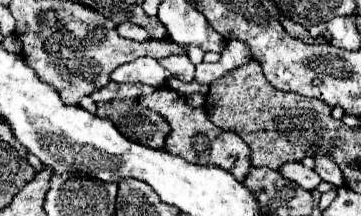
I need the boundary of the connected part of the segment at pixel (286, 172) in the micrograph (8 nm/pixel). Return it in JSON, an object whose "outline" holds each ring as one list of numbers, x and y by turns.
{"outline":[[286,163,286,165,282,165,280,173,282,173,286,179,298,183,300,187,304,187,304,189,308,189,308,191,314,191,314,189,322,183,322,177,320,177,314,169,304,167,302,163]]}

